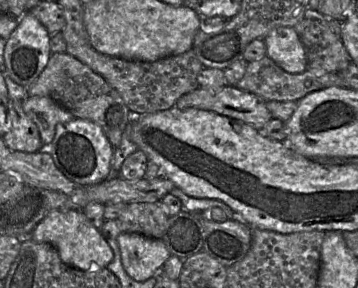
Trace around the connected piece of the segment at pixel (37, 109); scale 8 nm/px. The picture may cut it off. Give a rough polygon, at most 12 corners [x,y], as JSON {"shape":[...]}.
{"shape":[[27,96],[26,115],[38,126],[44,145],[60,123],[75,117],[46,96]]}

